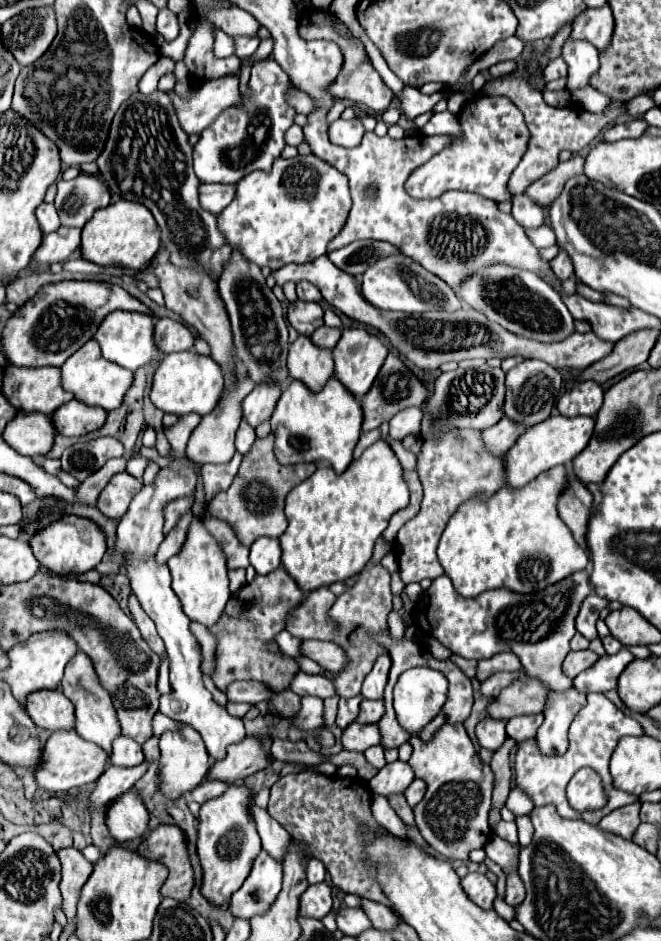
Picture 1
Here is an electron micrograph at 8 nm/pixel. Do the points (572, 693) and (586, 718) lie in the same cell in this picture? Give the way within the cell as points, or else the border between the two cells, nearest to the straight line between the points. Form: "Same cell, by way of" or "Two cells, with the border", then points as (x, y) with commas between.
Two cells, with the border (535, 738), (542, 754), (555, 756), (566, 753), (569, 746), (568, 730), (570, 729), (570, 724), (576, 717), (576, 714), (587, 703), (587, 695)

